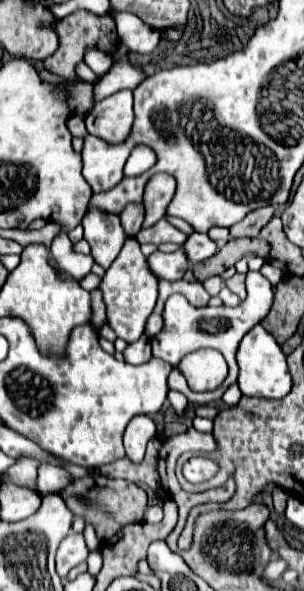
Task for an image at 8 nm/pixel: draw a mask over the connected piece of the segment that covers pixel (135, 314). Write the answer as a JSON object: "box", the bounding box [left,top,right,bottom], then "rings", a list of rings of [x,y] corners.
{"box":[99,236,157,344],"rings":[[[133,236],[125,238],[121,254],[111,264],[111,268],[105,272],[99,288],[101,288],[105,304],[107,304],[109,326],[125,342],[129,342],[129,344],[137,342],[137,338],[141,338],[141,334],[145,330],[145,322],[147,322],[149,314],[155,308],[155,300],[157,300],[157,276],[149,270],[147,258],[141,254],[139,242]]]}

